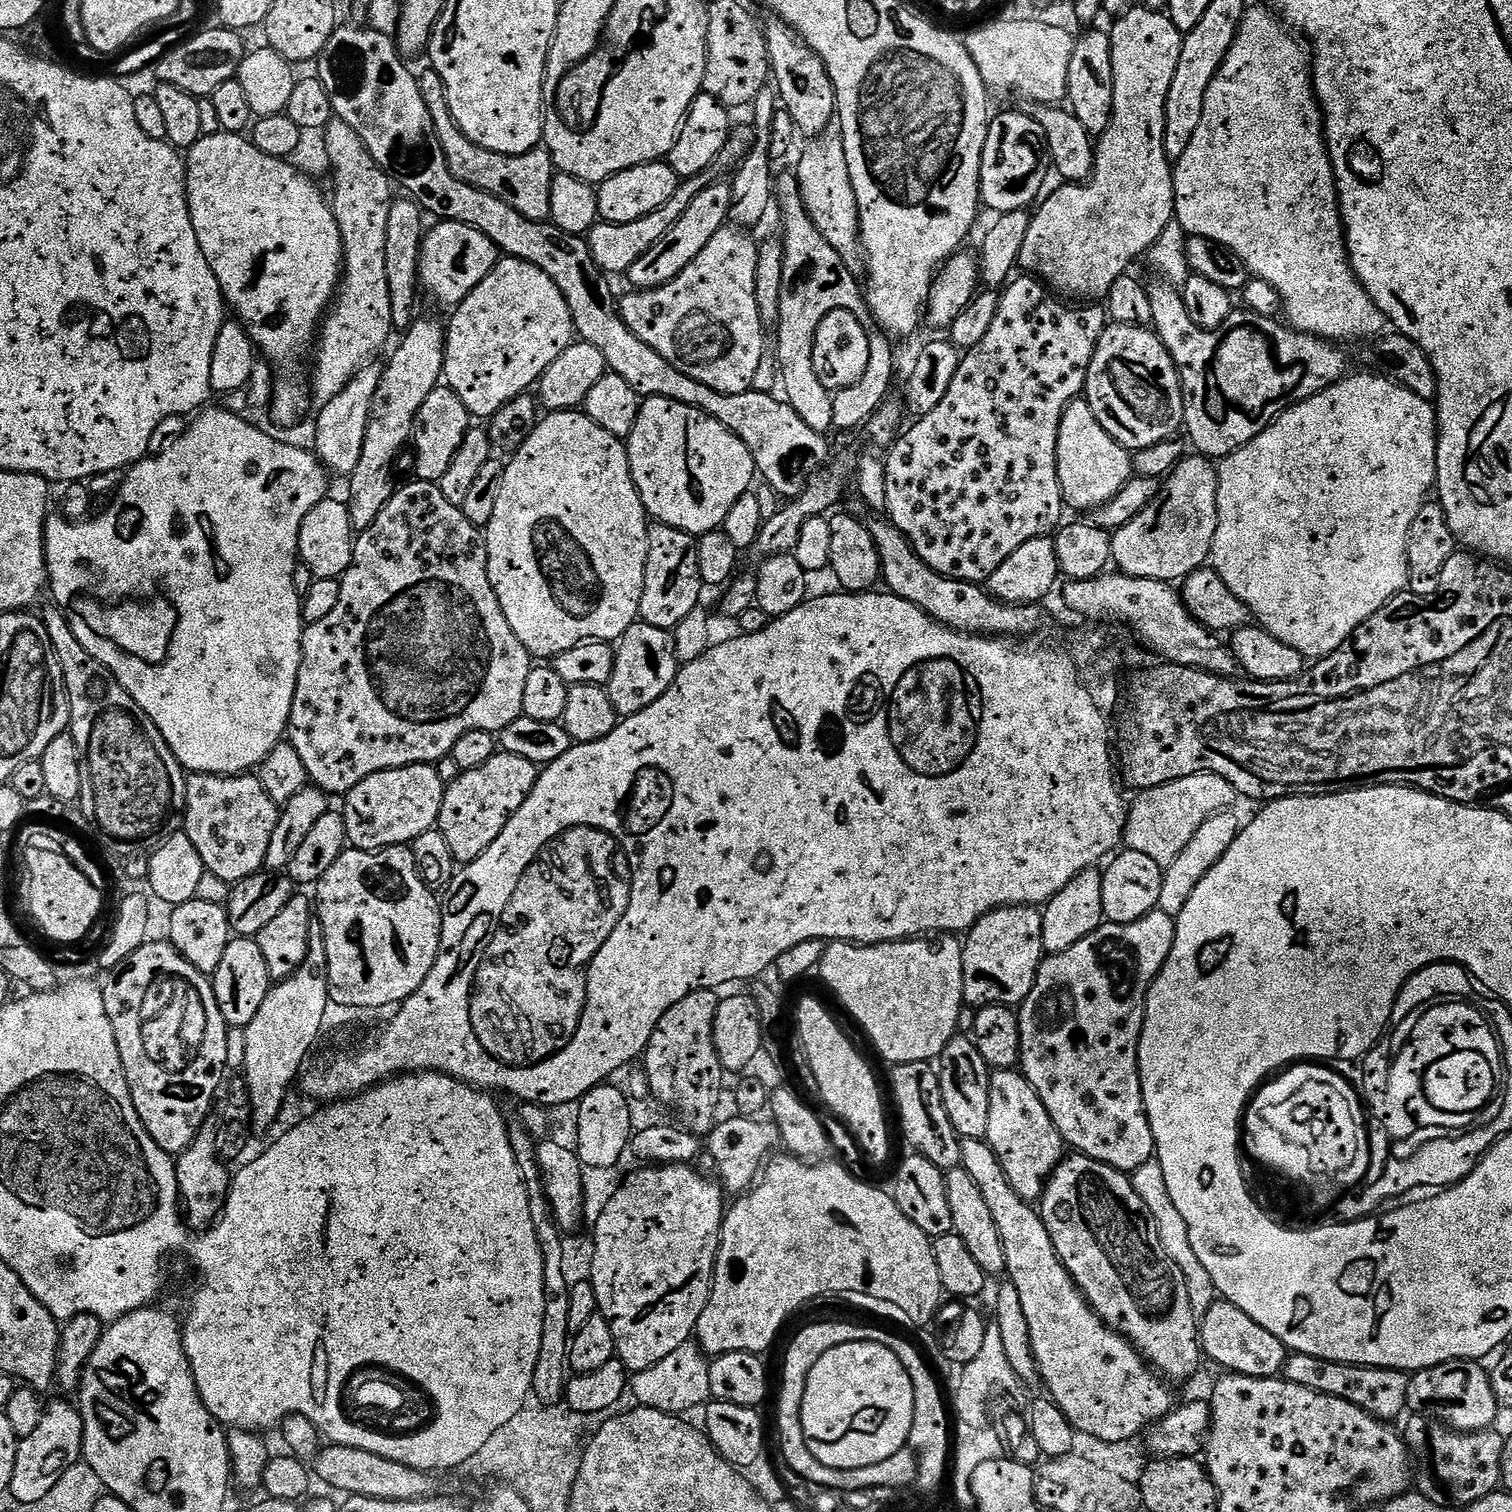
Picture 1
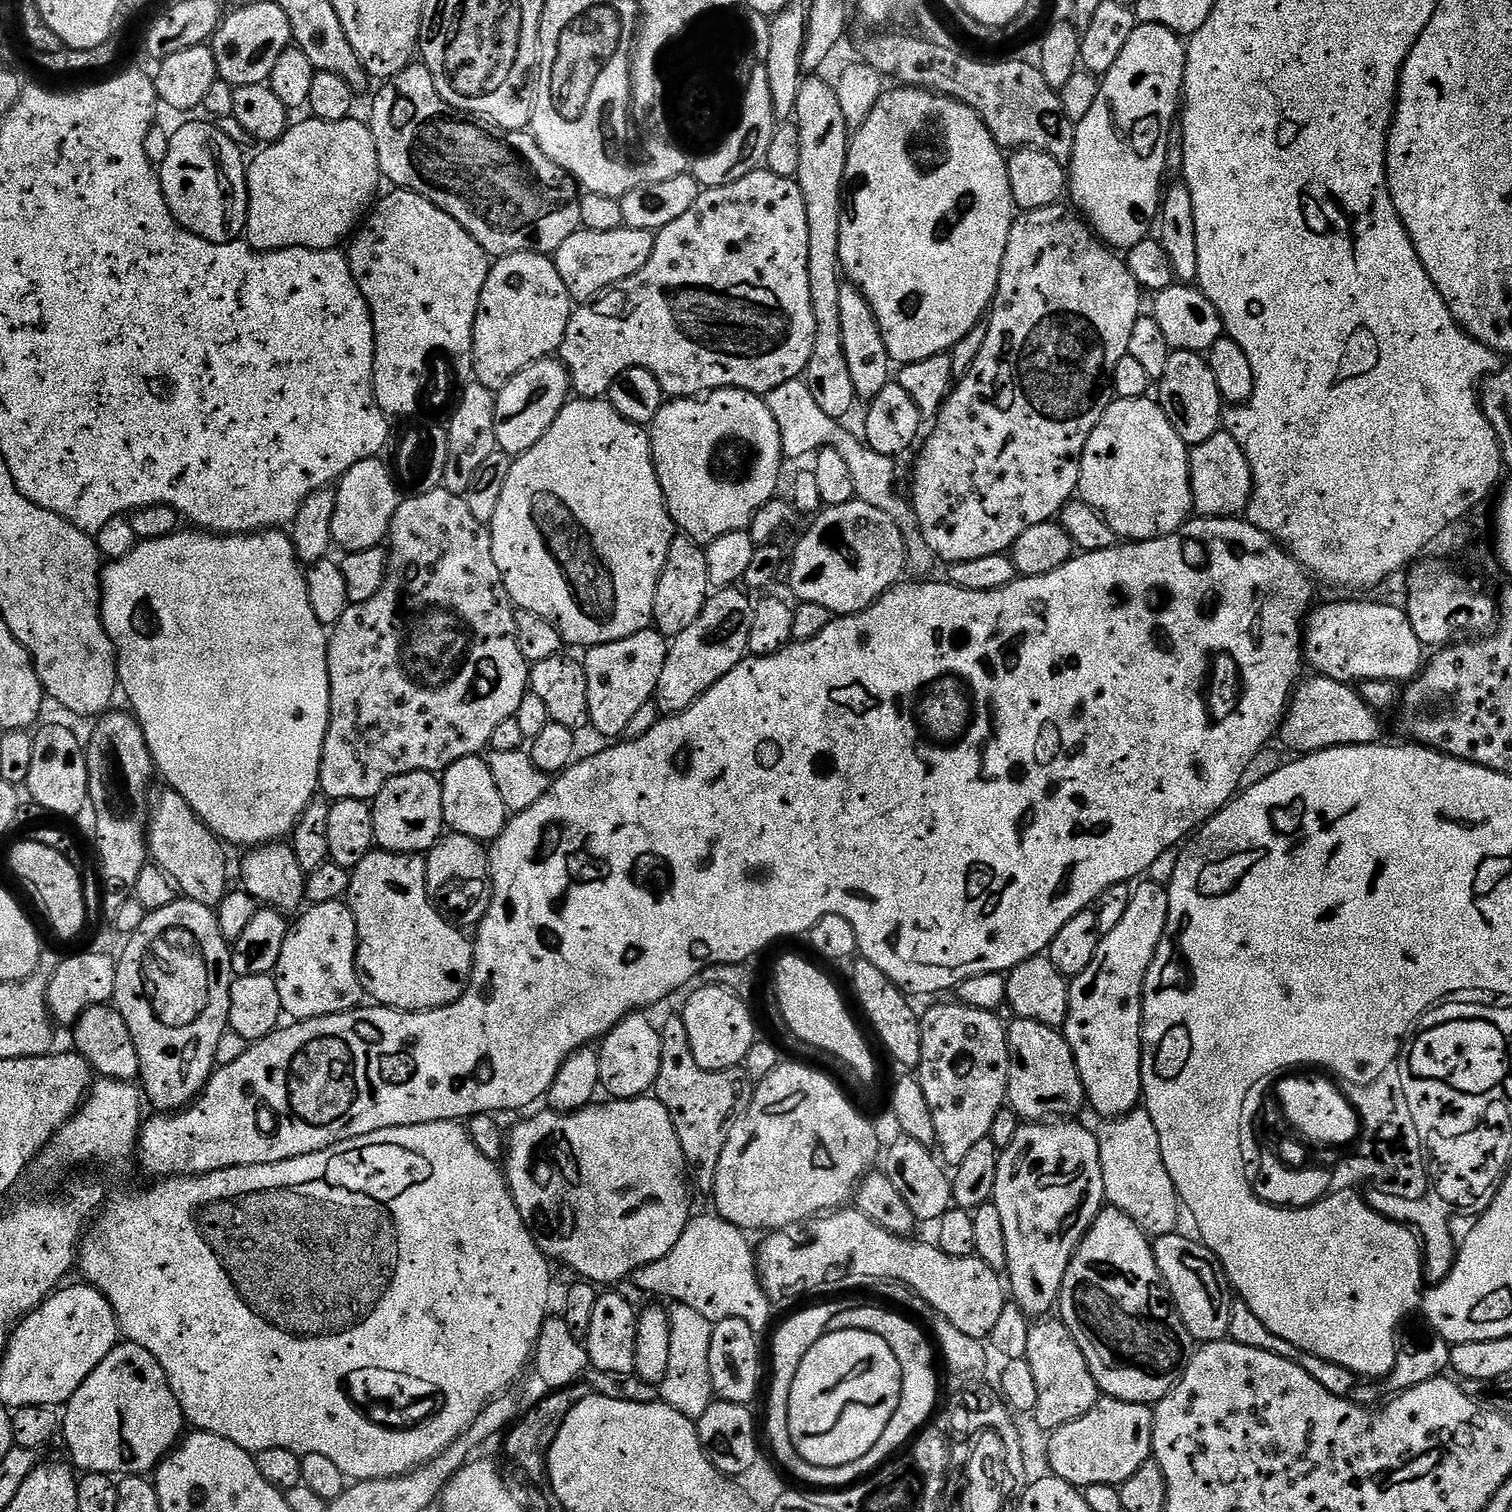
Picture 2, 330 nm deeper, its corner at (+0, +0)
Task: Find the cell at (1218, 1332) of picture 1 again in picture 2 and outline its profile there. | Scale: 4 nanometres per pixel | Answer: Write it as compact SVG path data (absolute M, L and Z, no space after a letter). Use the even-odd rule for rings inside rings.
M1174 1231L1169 1236L1155 1237L1152 1249L1158 1262L1158 1270L1172 1295L1172 1304L1178 1310L1186 1330L1190 1330L1193 1341L1209 1344L1223 1340L1230 1330L1230 1314L1234 1293L1228 1276L1218 1258L1199 1239L1191 1240Z

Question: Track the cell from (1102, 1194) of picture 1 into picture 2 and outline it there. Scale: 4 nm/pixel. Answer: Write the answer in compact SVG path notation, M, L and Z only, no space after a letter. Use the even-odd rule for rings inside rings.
M1111 1206L1101 1208L1098 1215L1096 1215L1095 1222L1088 1227L1088 1232L1081 1238L1080 1244L1076 1247L1075 1254L1072 1255L1072 1261L1066 1270L1066 1278L1062 1278L1062 1290L1060 1291L1060 1299L1058 1301L1059 1319L1063 1320L1064 1325L1070 1330L1074 1342L1078 1342L1078 1346L1090 1366L1090 1374L1094 1374L1094 1382L1100 1388L1101 1393L1105 1397L1114 1400L1125 1400L1126 1402L1147 1404L1149 1406L1155 1406L1166 1394L1170 1394L1170 1390L1184 1377L1184 1371L1188 1363L1192 1361L1194 1351L1192 1335L1190 1334L1190 1330L1186 1330L1186 1326L1182 1322L1178 1310L1172 1304L1172 1295L1162 1278L1162 1274L1158 1270L1158 1262L1154 1258L1152 1245L1153 1241L1150 1239L1148 1233L1136 1225L1134 1218L1130 1218L1122 1210Z

